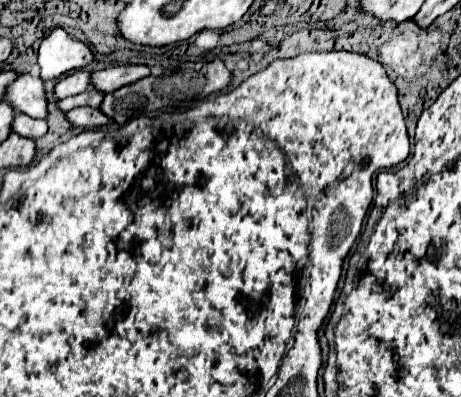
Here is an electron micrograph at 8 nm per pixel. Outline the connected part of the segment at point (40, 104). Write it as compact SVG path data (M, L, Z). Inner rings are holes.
M19 74L17 80L13 80L13 84L9 84L3 100L13 104L15 112L27 114L31 118L47 116L47 100L45 100L45 90L43 90L41 78L31 78L29 74Z

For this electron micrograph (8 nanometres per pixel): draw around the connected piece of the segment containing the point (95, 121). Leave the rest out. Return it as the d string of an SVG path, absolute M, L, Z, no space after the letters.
M81 106L81 108L73 108L65 114L65 118L69 120L71 126L75 128L87 128L87 130L93 130L93 128L101 128L105 124L109 124L111 120L101 114L97 108L89 108L89 106Z

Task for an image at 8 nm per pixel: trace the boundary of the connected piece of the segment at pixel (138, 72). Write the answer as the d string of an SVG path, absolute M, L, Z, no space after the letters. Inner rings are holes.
M111 66L105 70L93 72L89 76L89 82L97 92L107 94L107 92L115 92L117 88L121 88L125 84L141 80L149 74L151 74L151 70L147 66Z

